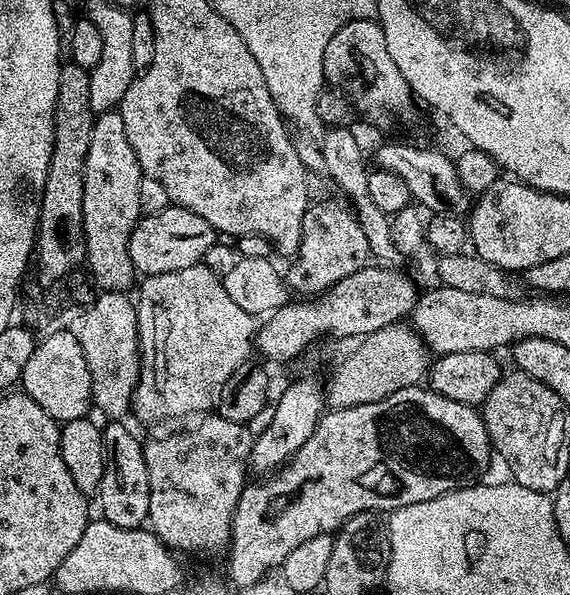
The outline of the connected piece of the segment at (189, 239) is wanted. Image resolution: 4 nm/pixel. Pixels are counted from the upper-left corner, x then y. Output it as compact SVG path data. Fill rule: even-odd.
M169 204L157 214L141 217L130 236L130 260L137 275L165 274L178 272L182 268L203 263L211 246L217 245L217 231L212 229L202 216L190 212L181 206Z

